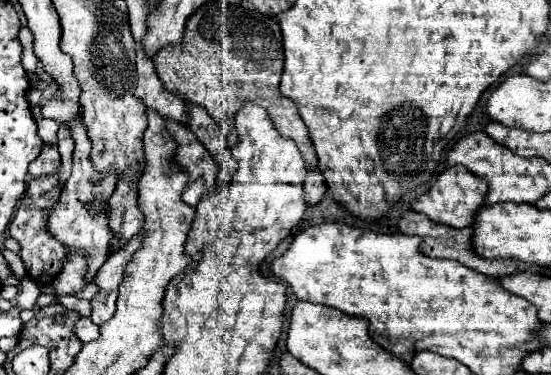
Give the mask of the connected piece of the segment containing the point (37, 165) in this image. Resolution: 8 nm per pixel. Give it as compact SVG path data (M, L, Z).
M45 145L41 155L29 165L29 173L33 177L41 177L41 175L49 175L49 173L55 173L57 167L61 165L61 155L57 151L57 145Z

